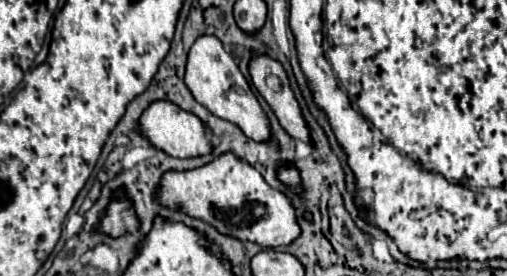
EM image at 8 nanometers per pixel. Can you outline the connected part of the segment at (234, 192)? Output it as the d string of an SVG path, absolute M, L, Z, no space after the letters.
M230 152L196 170L166 172L162 176L158 198L166 206L178 206L182 212L206 220L224 234L262 244L266 248L288 246L302 234L292 200L284 192L274 190L256 168L250 168L250 164L238 160Z

